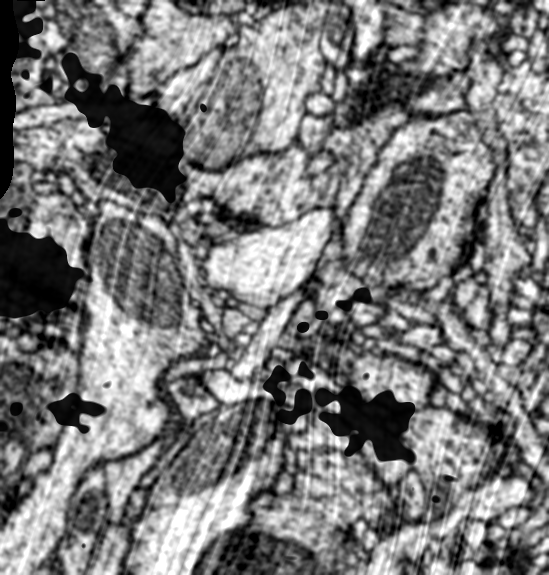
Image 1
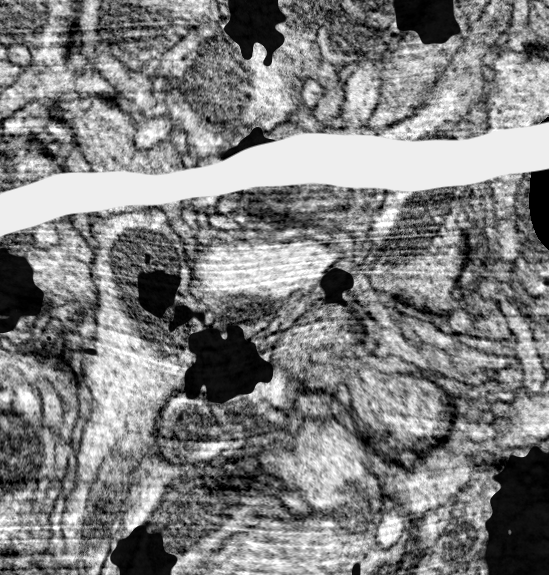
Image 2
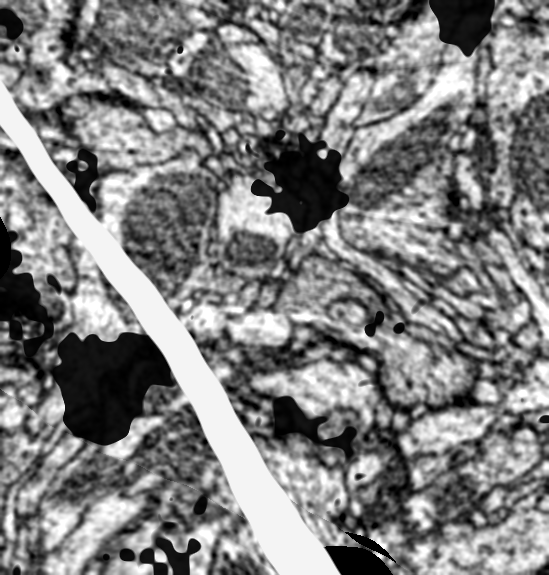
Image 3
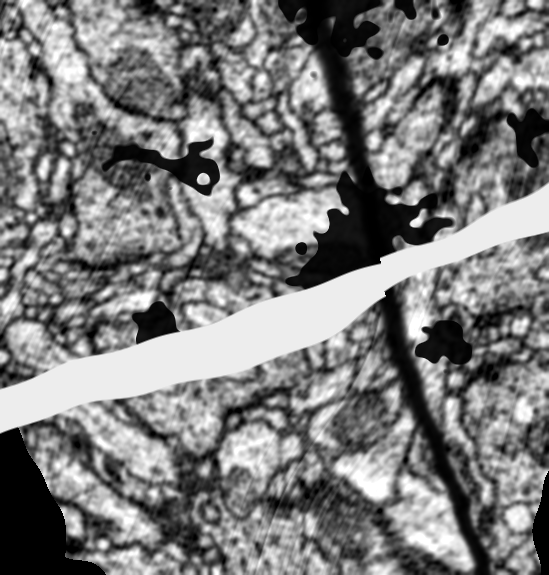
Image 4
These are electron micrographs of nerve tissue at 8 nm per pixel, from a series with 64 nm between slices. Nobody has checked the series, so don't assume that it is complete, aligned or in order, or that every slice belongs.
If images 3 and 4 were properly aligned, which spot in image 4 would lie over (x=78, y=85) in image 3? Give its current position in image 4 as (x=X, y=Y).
(x=445, y=63)

